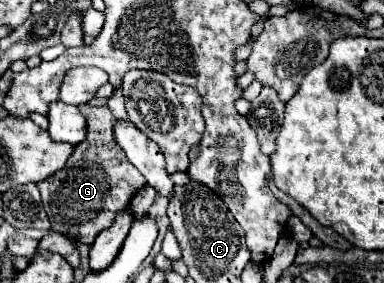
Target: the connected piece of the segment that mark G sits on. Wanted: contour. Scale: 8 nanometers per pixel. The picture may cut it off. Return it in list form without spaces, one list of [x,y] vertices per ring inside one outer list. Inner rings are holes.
[[[80,104],[78,108],[86,118],[88,138],[74,148],[66,166],[50,178],[38,182],[38,188],[52,222],[52,230],[72,234],[82,244],[92,244],[104,228],[112,226],[116,214],[130,204],[132,196],[146,186],[146,180],[128,162],[124,150],[120,150],[114,136],[116,118],[110,108],[90,104]]]

